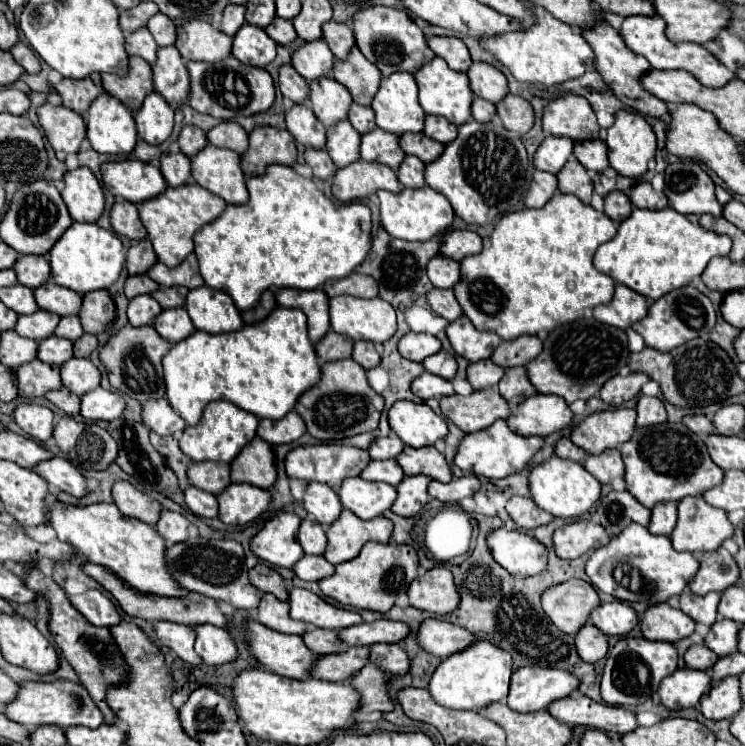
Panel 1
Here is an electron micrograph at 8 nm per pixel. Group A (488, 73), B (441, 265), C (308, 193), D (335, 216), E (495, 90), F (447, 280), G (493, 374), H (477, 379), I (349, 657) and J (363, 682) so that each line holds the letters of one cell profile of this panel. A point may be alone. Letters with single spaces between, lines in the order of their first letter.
A E
B F
C D
G H
I
J

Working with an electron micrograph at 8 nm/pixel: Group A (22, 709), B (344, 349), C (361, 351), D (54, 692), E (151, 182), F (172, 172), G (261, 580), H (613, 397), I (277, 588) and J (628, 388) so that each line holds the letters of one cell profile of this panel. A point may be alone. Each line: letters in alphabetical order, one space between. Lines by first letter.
A D
B
C
E
F
G I
H J

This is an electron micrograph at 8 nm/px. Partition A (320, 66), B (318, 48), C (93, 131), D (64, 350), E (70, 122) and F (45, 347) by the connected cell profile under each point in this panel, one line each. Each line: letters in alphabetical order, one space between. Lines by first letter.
A B
C
D F
E

